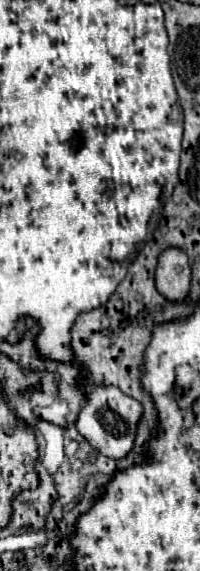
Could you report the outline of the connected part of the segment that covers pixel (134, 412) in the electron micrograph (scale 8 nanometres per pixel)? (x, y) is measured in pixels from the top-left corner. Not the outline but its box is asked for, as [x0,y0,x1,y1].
[77,382,143,460]

